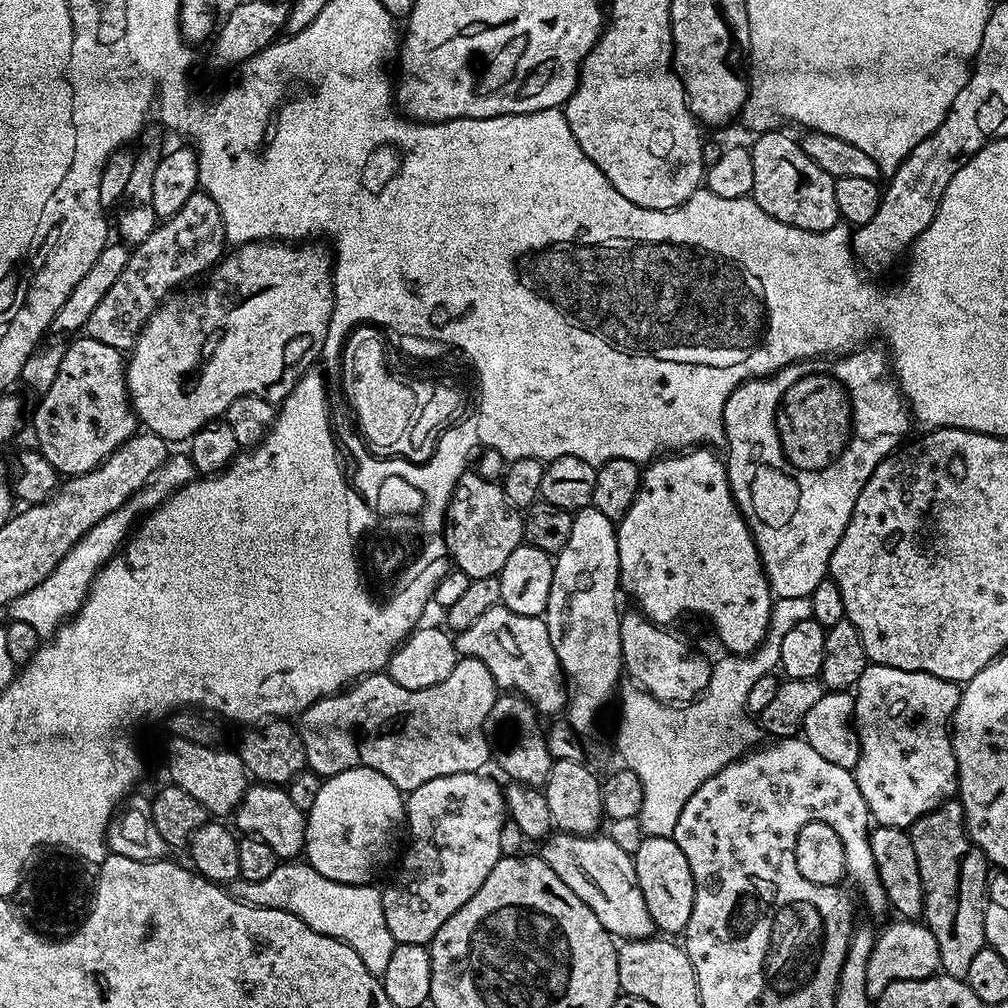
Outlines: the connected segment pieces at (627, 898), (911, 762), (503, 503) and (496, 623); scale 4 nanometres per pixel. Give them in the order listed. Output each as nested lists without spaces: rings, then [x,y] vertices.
[[[559,830],[553,831],[539,848],[540,859],[582,898],[582,902],[586,902],[586,906],[590,906],[590,910],[594,910],[598,922],[602,922],[613,937],[647,940],[653,935],[654,925],[636,881],[632,853],[621,850],[606,834],[575,836]]]
[[[871,662],[862,670],[854,689],[856,715],[854,723],[860,739],[860,753],[854,769],[858,790],[866,798],[868,815],[879,826],[911,829],[918,818],[930,814],[938,805],[957,795],[956,755],[952,749],[950,725],[960,701],[961,685],[910,670],[894,670]]]
[[[466,470],[458,478],[456,489],[446,505],[446,517],[448,516],[448,529],[442,532],[444,543],[448,546],[448,554],[451,563],[469,576],[470,580],[478,578],[490,578],[499,576],[502,566],[506,566],[506,558],[514,554],[519,544],[525,543],[524,517],[512,503],[506,498],[503,487],[484,476],[475,476],[472,470]]]
[[[497,606],[486,610],[486,614],[482,614],[482,618],[478,618],[466,630],[455,633],[454,639],[456,651],[460,656],[478,658],[478,662],[482,662],[486,666],[486,670],[490,670],[497,689],[529,700],[533,708],[540,714],[545,714],[544,712],[560,714],[565,711],[570,697],[569,685],[566,683],[563,667],[551,645],[550,634],[547,633],[547,622],[543,618],[514,614],[514,610]]]

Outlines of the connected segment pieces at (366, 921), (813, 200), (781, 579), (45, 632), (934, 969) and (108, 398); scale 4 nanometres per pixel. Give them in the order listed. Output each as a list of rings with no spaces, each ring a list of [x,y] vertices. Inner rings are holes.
[[[280,862],[277,863],[274,874],[262,878],[262,882],[234,880],[227,891],[235,901],[243,904],[255,908],[286,910],[302,918],[302,922],[306,922],[310,930],[318,930],[318,934],[346,942],[346,946],[350,946],[350,950],[354,950],[358,958],[366,962],[366,970],[383,974],[397,942],[390,934],[390,926],[386,926],[386,914],[382,910],[384,893],[374,885],[372,882],[336,882],[334,878],[318,874],[318,870],[314,870],[314,866],[306,862]]]
[[[764,132],[750,144],[750,151],[754,158],[751,199],[762,206],[770,218],[811,232],[830,230],[841,223],[838,202],[834,198],[835,179],[804,153],[797,137],[787,136],[784,132]]]
[[[861,346],[854,352],[837,355],[835,358],[817,358],[815,360],[798,360],[794,364],[787,364],[785,368],[779,368],[770,376],[746,380],[738,385],[726,398],[724,407],[724,423],[732,426],[736,424],[736,432],[729,431],[726,436],[726,467],[728,470],[728,481],[732,497],[736,499],[736,505],[744,516],[752,537],[756,543],[756,549],[760,560],[764,563],[764,573],[768,584],[772,587],[773,597],[776,598],[802,598],[811,596],[814,586],[822,582],[828,576],[828,563],[830,554],[834,554],[834,546],[842,538],[846,526],[850,522],[850,514],[854,510],[854,502],[858,502],[858,494],[862,494],[862,486],[874,474],[879,464],[897,451],[896,436],[904,436],[908,427],[913,427],[914,417],[908,407],[908,401],[904,393],[900,391],[900,385],[890,375],[890,360],[885,349],[872,348],[876,346]]]
[[[169,455],[149,483],[138,489],[121,508],[114,510],[112,514],[106,514],[102,522],[98,522],[96,526],[90,526],[87,534],[67,552],[58,562],[58,566],[54,566],[54,570],[46,579],[38,582],[38,586],[34,586],[32,590],[26,590],[26,594],[14,598],[7,604],[7,619],[26,622],[34,626],[34,630],[41,638],[50,638],[65,620],[75,616],[85,597],[88,596],[88,588],[92,585],[92,579],[100,571],[100,567],[127,541],[134,521],[143,514],[151,512],[162,501],[168,499],[173,492],[177,492],[182,486],[197,479],[197,476],[196,468],[192,465],[192,460],[188,455]]]
[[[908,918],[893,921],[877,933],[874,950],[871,951],[870,962],[867,963],[866,990],[873,1000],[880,997],[886,986],[894,980],[918,981],[937,975],[941,969],[938,942],[927,925]]]
[[[87,334],[76,339],[62,354],[58,375],[50,390],[39,397],[40,405],[32,416],[35,447],[64,478],[94,470],[138,431],[136,413],[128,398],[126,360],[121,349],[106,346],[106,342],[98,342]]]

